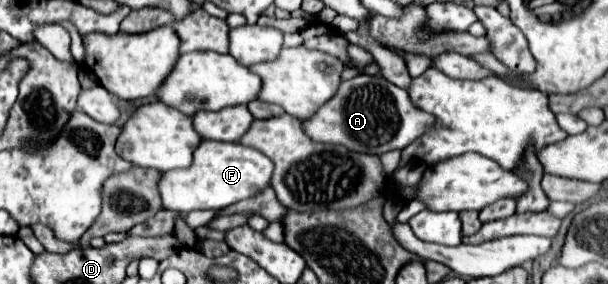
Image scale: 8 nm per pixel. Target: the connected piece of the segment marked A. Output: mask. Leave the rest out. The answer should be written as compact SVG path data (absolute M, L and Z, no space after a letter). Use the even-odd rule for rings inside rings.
M358 75L344 81L338 93L324 103L318 113L304 121L304 133L320 143L338 143L350 151L382 155L394 149L406 149L414 139L434 127L434 117L418 109L408 91L392 85L382 75Z

